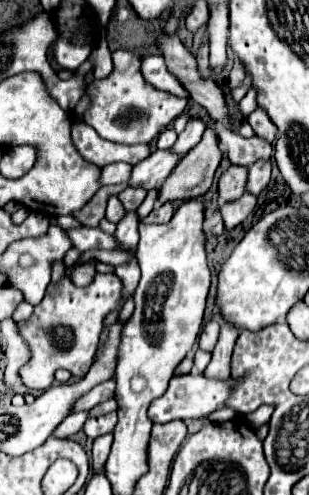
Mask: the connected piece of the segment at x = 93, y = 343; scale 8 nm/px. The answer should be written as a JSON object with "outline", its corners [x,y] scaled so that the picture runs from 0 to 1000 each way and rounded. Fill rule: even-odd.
{"outline":[[[311,552],[298,576],[252,584],[220,560],[194,568],[188,592],[136,604],[129,616],[110,620],[110,632],[91,648],[58,653],[71,681],[91,689],[104,705],[104,725],[65,745],[65,762],[91,786],[142,790],[175,774],[181,745],[220,745],[239,762],[272,762],[278,745],[298,737],[298,721],[324,693],[324,673],[337,661],[337,644],[356,628],[369,628],[395,608],[395,568],[369,556]],[[188,665],[207,665],[214,681],[188,681]],[[233,669],[233,685],[227,685]]]}

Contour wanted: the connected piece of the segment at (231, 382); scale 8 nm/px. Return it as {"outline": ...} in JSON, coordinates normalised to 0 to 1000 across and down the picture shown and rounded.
{"outline":[[[654,754],[641,758],[563,758],[550,766],[550,782],[544,790],[485,818],[485,846],[498,855],[544,855],[563,846],[667,846],[673,838],[686,838],[693,830],[718,826],[751,794],[751,786],[770,778],[764,766],[731,766],[731,770],[706,770],[706,766],[680,766]]]}

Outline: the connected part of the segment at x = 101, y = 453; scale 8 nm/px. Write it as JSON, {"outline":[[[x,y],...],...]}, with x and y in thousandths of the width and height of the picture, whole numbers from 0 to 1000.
{"outline":[[[350,875],[350,879],[330,879],[304,891],[304,931],[298,931],[298,952],[304,956],[311,956],[311,947],[337,943],[337,931],[350,927],[350,915],[356,915],[362,887],[369,887],[369,879]]]}

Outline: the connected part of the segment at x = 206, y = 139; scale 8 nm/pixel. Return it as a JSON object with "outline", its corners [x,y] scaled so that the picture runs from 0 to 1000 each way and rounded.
{"outline":[[[673,257],[654,273],[654,285],[583,321],[563,349],[518,378],[511,406],[608,406],[660,394],[686,374],[712,321],[718,305],[706,301],[699,265]]]}

